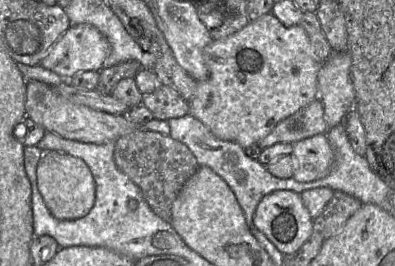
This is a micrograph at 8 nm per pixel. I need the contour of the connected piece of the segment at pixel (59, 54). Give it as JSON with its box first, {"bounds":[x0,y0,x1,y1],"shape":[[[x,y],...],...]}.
{"bounds":[41,25,109,81],"shape":[[[72,25],[54,44],[41,66],[69,81],[81,72],[100,72],[109,48],[106,37],[93,25]]]}

